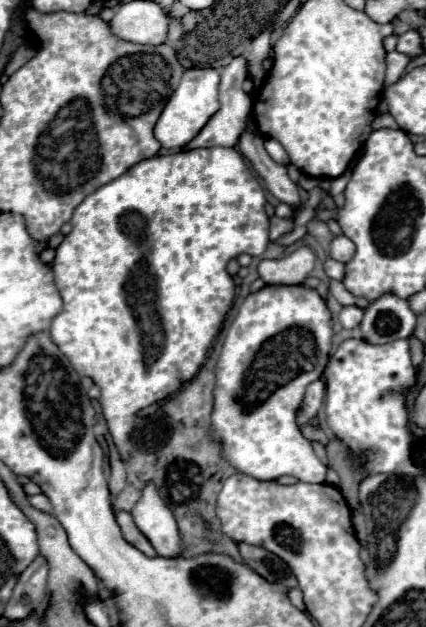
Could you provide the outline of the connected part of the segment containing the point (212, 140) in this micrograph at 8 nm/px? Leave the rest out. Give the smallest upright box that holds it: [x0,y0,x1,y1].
[184,56,252,150]

